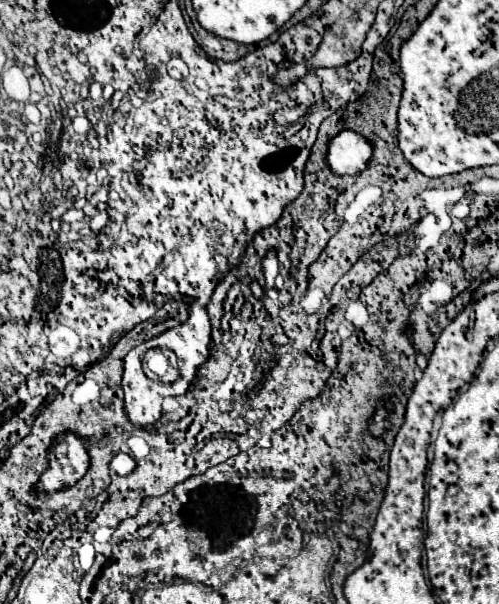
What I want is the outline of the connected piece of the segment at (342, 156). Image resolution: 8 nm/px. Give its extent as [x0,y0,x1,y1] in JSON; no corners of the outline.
[326,129,374,175]

